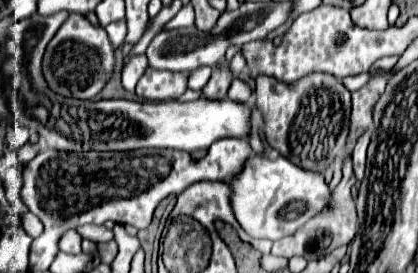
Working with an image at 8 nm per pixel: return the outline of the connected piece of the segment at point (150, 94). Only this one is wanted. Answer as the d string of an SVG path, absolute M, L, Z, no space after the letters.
M147 68L137 84L137 96L145 100L177 100L187 90L187 74L171 74Z

